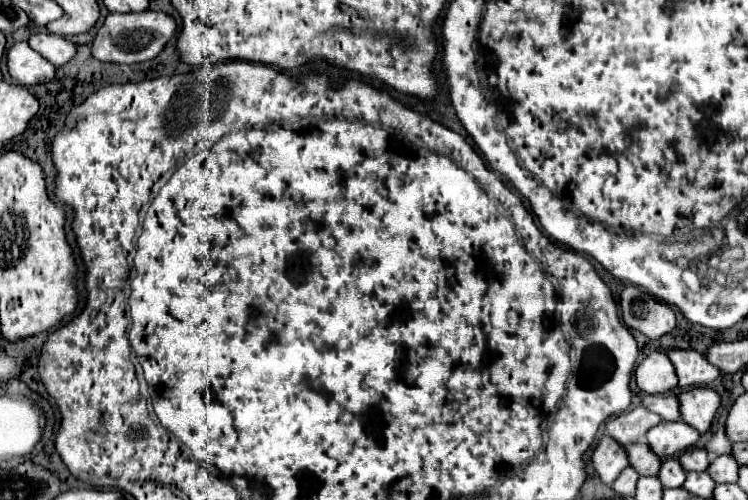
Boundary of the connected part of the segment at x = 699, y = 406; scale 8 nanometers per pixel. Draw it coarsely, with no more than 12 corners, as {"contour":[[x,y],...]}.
{"contour":[[696,387],[678,399],[682,421],[706,433],[720,407],[714,389]]}

